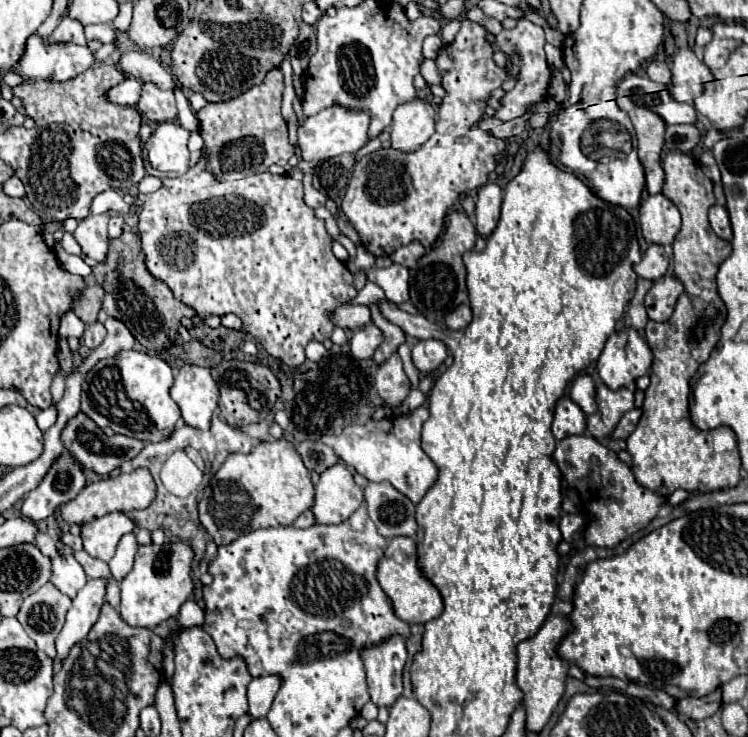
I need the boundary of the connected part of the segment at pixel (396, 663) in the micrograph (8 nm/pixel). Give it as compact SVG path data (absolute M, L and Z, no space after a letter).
M394 635L388 641L362 651L370 699L378 707L390 707L402 695L402 671L406 663L404 639Z

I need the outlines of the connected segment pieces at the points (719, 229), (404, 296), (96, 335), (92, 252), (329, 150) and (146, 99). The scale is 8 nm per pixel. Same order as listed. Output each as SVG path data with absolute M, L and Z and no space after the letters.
M714 205L710 207L710 227L714 229L714 233L726 241L732 241L732 227L730 227L730 217L728 211L722 205Z
M392 263L390 267L371 268L367 273L367 280L376 283L384 291L384 295L398 305L410 299L408 277L408 269L396 263Z
M94 321L90 325L86 325L86 331L84 331L84 345L88 349L96 349L106 337L106 327L100 323L100 321Z
M108 213L102 215L88 215L86 219L78 221L76 231L72 233L74 239L80 243L82 253L92 259L104 259L108 251Z
M340 105L322 109L320 113L308 117L304 125L298 129L298 145L302 149L302 159L322 161L342 153L356 153L368 143L368 125L370 125L370 113L366 109L354 111Z
M152 83L142 85L142 97L138 101L138 111L152 123L174 121L176 119L176 99L172 91L162 91Z

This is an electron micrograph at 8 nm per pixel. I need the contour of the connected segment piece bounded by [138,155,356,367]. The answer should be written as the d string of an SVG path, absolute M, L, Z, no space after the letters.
M202 155L198 159L196 165L192 165L184 175L174 177L174 179L164 179L162 187L156 193L148 193L148 195L138 195L138 199L144 203L142 213L140 213L140 237L142 237L142 251L146 253L146 267L148 271L164 281L170 291L174 293L176 299L180 299L182 303L194 307L198 311L198 315L206 317L206 315L226 315L226 313L236 313L242 319L242 329L246 333L250 333L254 339L258 339L262 343L262 347L276 359L284 361L288 367L300 367L306 359L304 349L312 339L318 339L320 343L330 339L334 323L330 319L330 315L334 313L334 309L350 299L356 297L356 289L352 287L352 273L346 269L346 265L334 257L332 253L332 237L328 235L324 221L318 219L314 215L314 211L304 203L302 199L302 183L292 179L290 175L272 175L272 173L258 173L258 175L250 175L244 177L238 183L220 183L210 171L206 171L206 155Z

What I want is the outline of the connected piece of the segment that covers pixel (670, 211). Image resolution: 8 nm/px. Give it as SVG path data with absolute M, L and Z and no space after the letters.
M662 193L650 195L640 205L640 225L648 243L670 245L680 231L680 211Z

